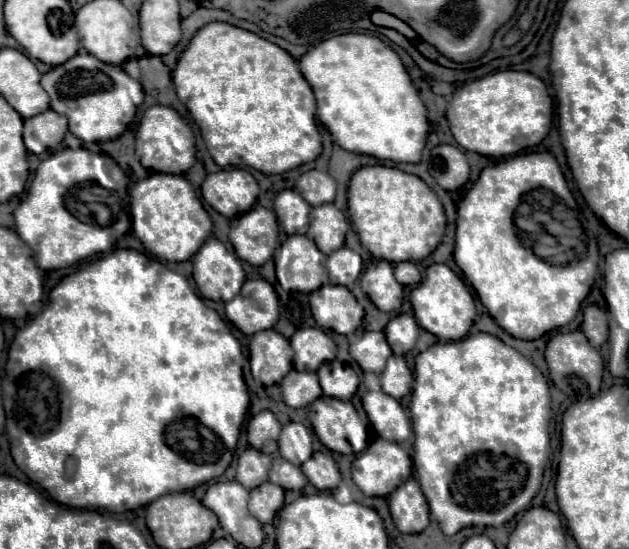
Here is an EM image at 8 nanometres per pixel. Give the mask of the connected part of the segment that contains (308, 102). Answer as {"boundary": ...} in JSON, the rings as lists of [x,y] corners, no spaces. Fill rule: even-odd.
{"boundary":[[[209,22],[181,54],[173,84],[179,100],[189,108],[213,160],[219,166],[255,168],[263,174],[283,174],[315,160],[323,146],[315,120],[315,96],[299,70],[297,60],[277,44],[227,22]]]}

